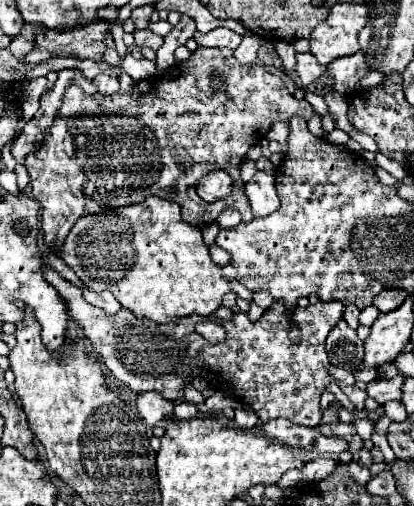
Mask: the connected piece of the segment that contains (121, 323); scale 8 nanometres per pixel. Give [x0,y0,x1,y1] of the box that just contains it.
[43,264,343,428]

